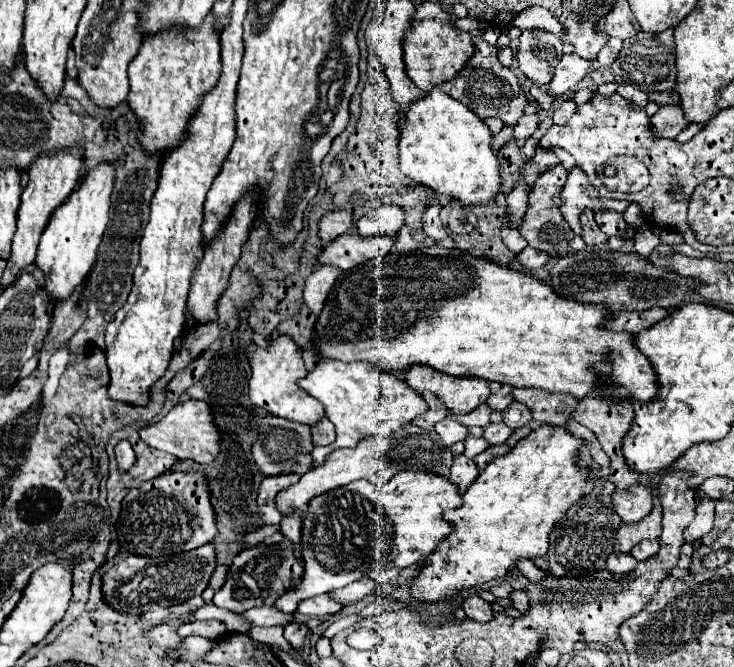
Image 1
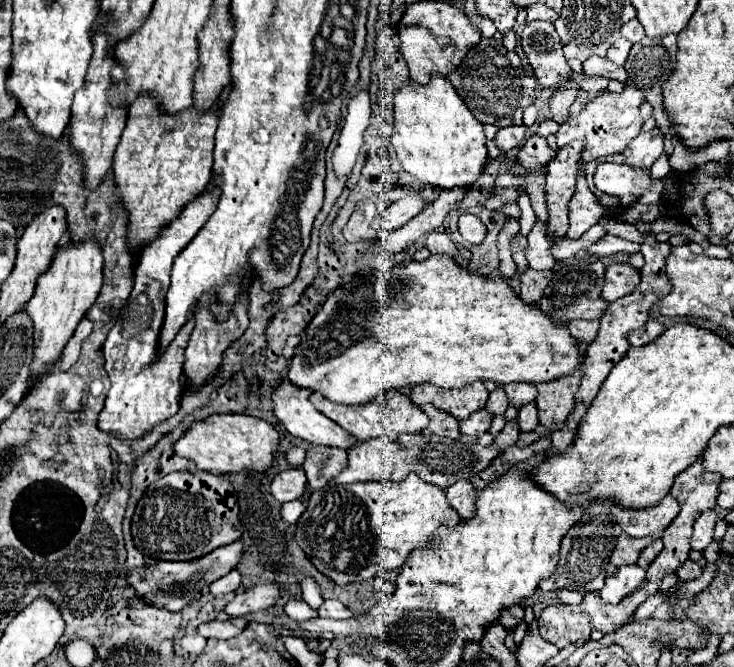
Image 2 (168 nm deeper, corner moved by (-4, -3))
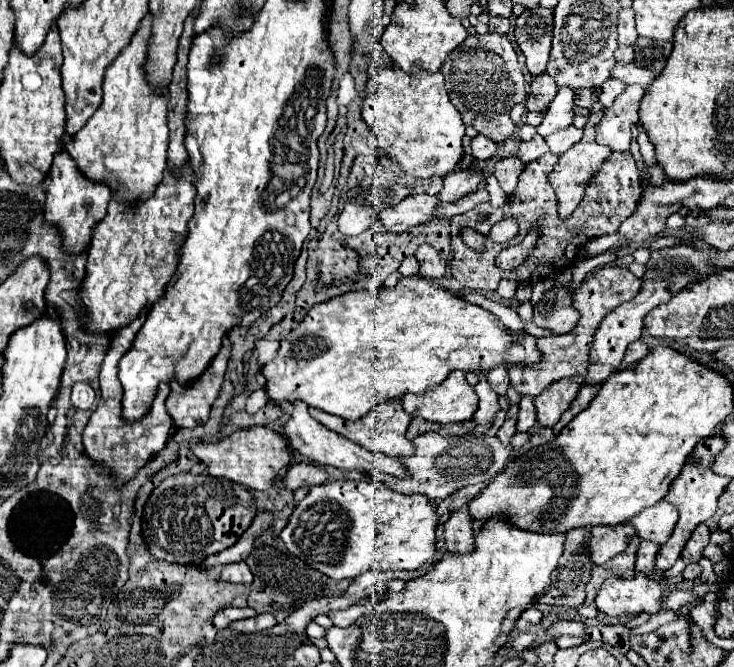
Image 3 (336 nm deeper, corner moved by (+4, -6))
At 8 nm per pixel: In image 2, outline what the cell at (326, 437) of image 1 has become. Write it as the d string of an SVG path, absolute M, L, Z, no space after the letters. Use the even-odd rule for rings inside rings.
M308 444L306 446L306 462L302 464L310 488L320 490L328 484L332 476L336 476L344 464L346 464L346 452L342 448L326 448L320 444Z

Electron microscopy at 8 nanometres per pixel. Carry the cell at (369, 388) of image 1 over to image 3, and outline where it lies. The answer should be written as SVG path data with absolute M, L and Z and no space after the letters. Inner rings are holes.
M386 401L386 403L380 403L378 407L374 407L366 417L358 419L358 421L348 421L348 419L342 419L342 417L336 417L336 415L330 415L330 413L324 413L324 411L318 411L318 409L308 409L310 415L320 421L322 425L326 425L328 429L336 431L338 435L366 447L366 449L372 449L372 451L378 451L378 453L384 453L388 457L410 457L414 453L414 445L412 441L406 439L406 429L412 421L412 415L408 415L402 407L400 401Z

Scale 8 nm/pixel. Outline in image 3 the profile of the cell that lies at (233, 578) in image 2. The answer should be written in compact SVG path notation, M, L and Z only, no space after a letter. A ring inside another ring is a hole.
M242 561L242 563L232 563L232 565L226 565L220 573L220 579L224 581L238 581L238 583L252 583L254 575L250 571L250 567Z

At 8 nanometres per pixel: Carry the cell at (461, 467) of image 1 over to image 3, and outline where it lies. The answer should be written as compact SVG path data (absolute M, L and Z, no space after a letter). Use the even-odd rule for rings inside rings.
M454 511L442 527L446 551L468 553L474 547L474 527L468 511Z

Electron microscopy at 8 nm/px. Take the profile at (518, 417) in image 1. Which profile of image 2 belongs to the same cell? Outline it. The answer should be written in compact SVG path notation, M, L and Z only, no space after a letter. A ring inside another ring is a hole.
M530 402L530 404L522 406L518 410L516 422L518 422L518 426L520 426L522 432L532 432L538 426L538 410L536 410L536 404Z

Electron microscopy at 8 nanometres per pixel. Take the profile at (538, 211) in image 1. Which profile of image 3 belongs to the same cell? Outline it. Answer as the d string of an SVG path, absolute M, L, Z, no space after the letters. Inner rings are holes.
M596 109L596 111L590 115L588 123L586 123L584 137L582 137L576 145L572 145L566 153L560 155L560 161L556 163L554 171L550 173L550 185L552 185L552 189L554 189L556 195L558 195L558 213L560 213L562 219L568 217L568 215L578 207L578 203L584 199L584 189L590 185L590 181L592 181L592 177L598 173L600 165L602 165L602 163L608 159L608 155L612 153L610 147L604 147L604 145L598 145L598 143L596 143L596 131L594 131L594 127L600 123L600 119L602 119L602 111Z

